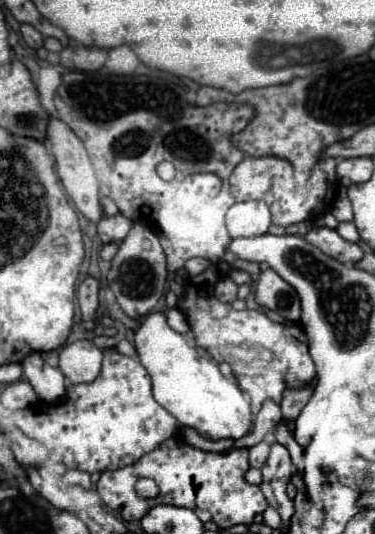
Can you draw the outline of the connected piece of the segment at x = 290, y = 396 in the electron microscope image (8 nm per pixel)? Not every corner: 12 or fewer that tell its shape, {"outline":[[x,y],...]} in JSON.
{"outline":[[317,378],[283,392],[279,406],[291,434]]}

